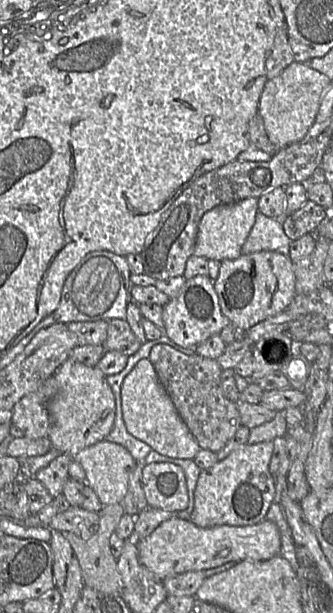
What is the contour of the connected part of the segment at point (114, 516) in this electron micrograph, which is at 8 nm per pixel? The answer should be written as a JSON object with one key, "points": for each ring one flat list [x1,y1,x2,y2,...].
{"points":[[121,503,102,506,98,512,98,528,87,540,73,532,64,533,79,561,85,586,106,593,122,591,121,574,118,569,117,559,111,553,109,540,124,513,124,508]]}

